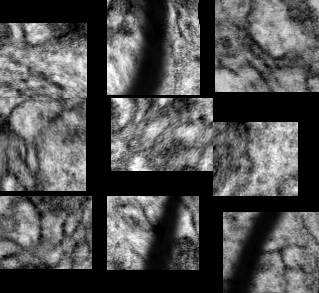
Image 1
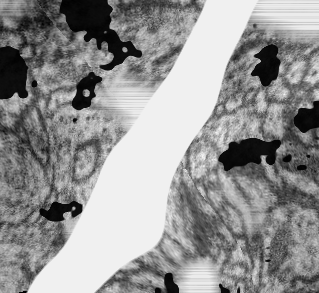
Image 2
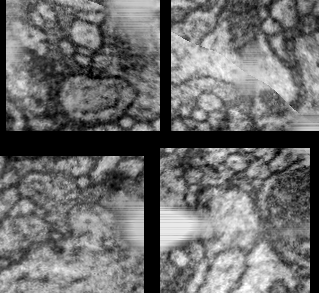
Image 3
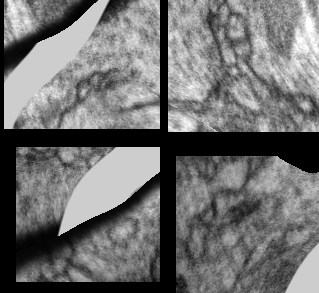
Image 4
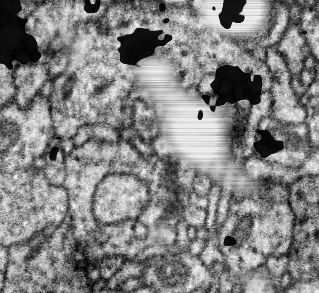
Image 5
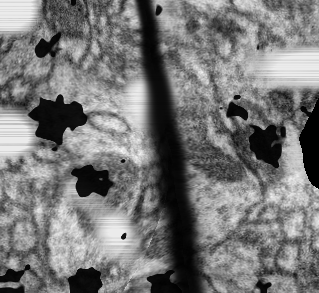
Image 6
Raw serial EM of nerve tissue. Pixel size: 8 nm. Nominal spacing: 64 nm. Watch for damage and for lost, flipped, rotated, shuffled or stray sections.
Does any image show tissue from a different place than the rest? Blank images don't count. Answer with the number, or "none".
3

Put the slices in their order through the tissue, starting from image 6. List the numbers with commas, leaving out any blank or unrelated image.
6, 4, 1, 2, 5

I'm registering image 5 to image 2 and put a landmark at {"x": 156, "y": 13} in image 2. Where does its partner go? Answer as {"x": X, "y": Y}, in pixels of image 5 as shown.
{"x": 150, "y": 8}

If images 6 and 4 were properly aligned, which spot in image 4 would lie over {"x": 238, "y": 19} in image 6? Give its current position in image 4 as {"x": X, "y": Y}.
{"x": 236, "y": 199}

